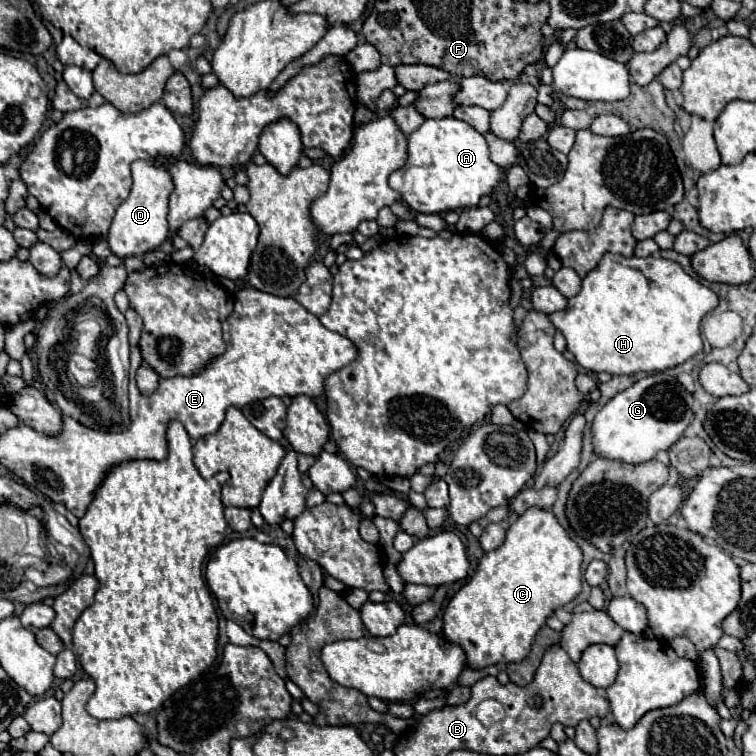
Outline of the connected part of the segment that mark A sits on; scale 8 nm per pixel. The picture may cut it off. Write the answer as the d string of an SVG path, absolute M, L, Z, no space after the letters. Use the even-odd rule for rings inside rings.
M454 116L426 120L408 136L408 154L406 166L392 172L388 182L414 212L442 214L456 208L472 208L500 182L500 166L490 160L484 136Z

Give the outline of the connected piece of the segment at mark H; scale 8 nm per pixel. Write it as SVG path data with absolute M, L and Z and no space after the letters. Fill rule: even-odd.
M604 254L604 258L598 262L596 270L588 272L586 278L582 280L582 290L578 292L578 296L568 300L568 306L560 312L550 314L552 324L566 336L568 342L568 350L576 356L576 362L590 370L590 372L608 372L608 374L636 374L636 372L664 372L666 368L674 368L678 364L684 364L688 358L696 356L698 352L702 352L702 338L700 338L700 320L718 306L718 296L706 288L700 280L692 278L690 274L684 272L684 268L674 262L674 260L666 260L662 256L646 256L646 258L638 258L638 256L620 256L620 254Z

